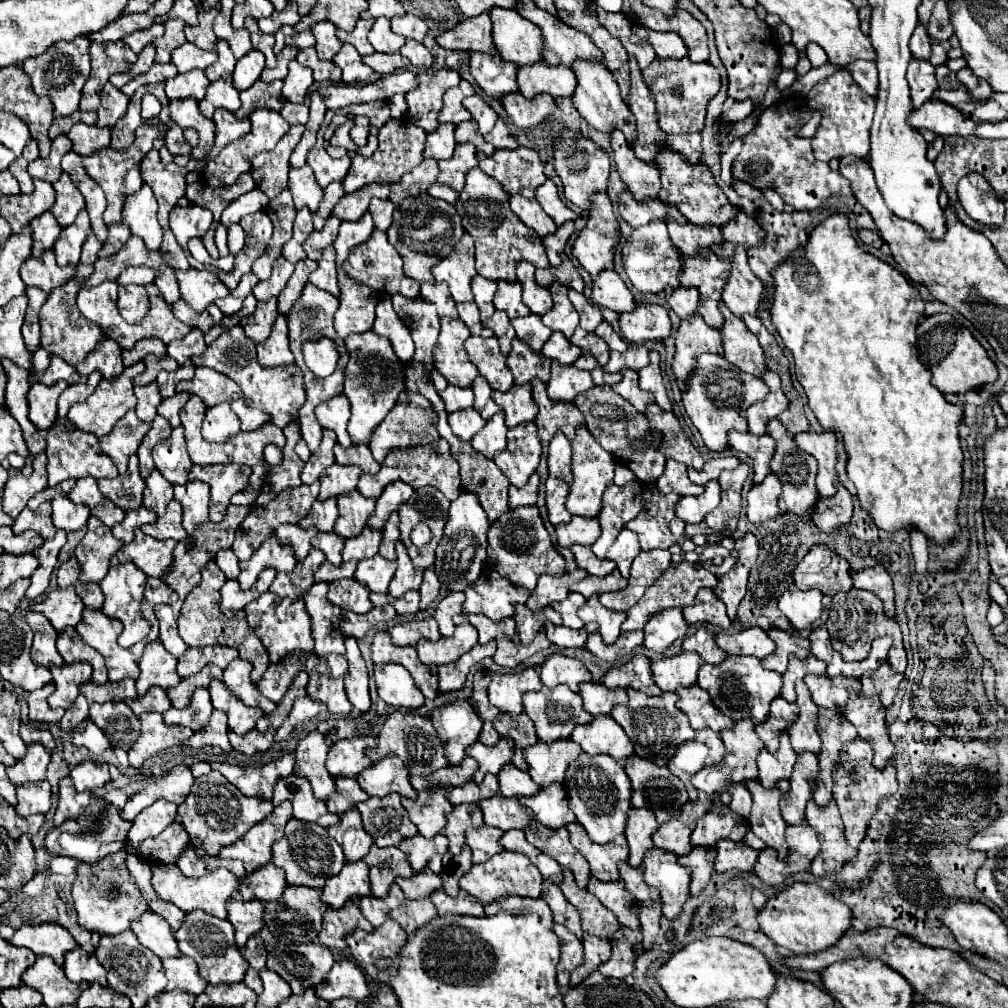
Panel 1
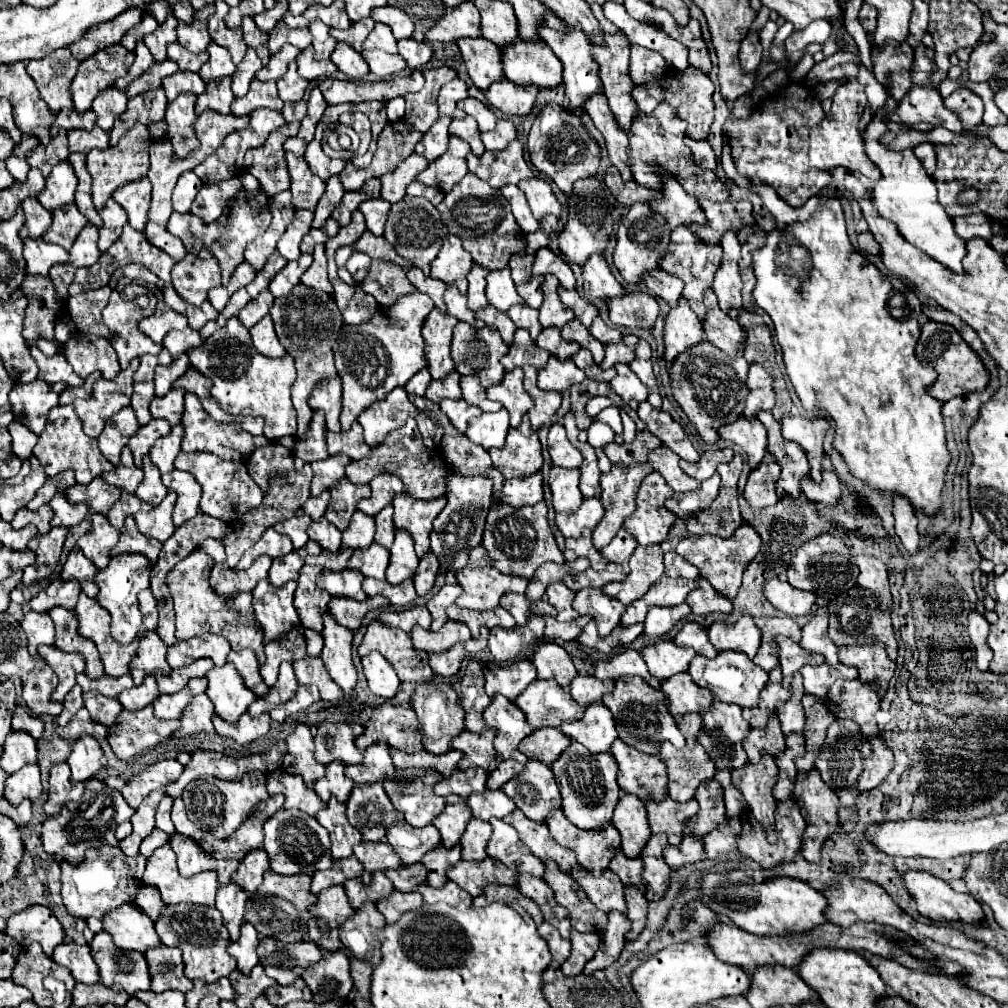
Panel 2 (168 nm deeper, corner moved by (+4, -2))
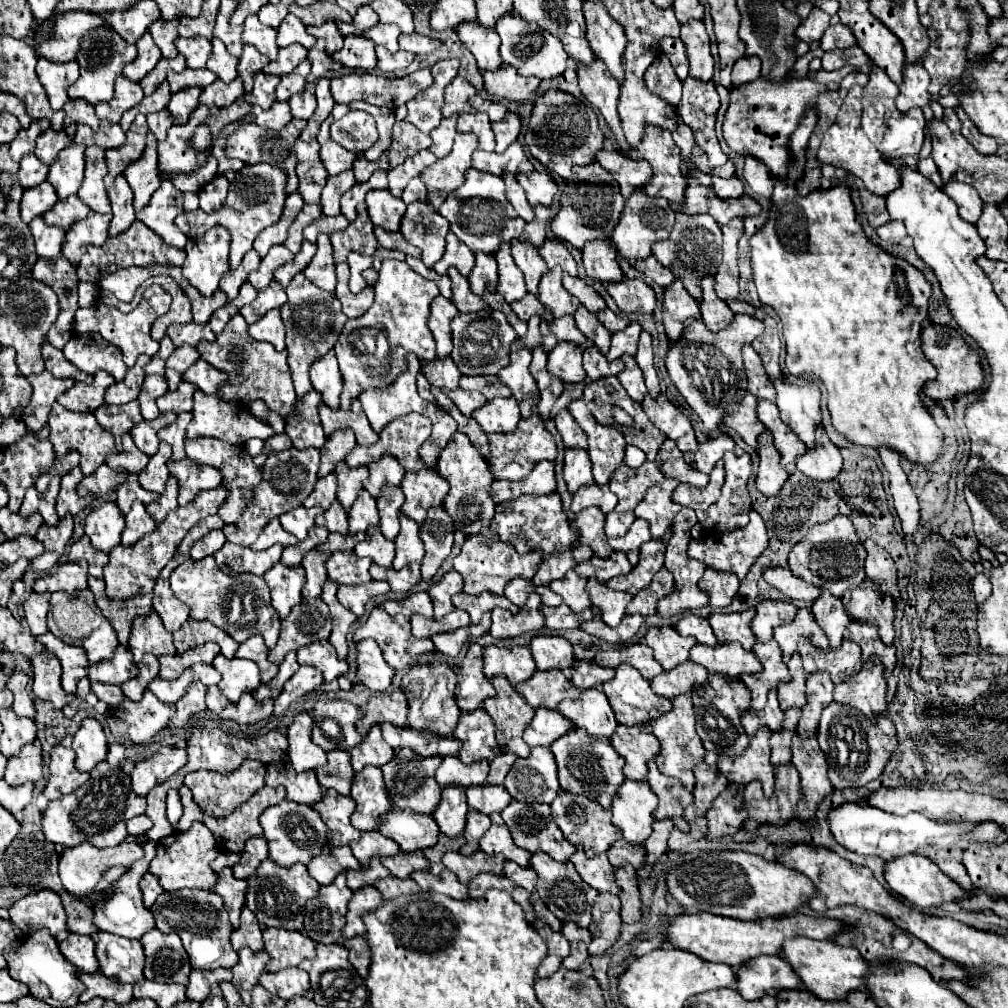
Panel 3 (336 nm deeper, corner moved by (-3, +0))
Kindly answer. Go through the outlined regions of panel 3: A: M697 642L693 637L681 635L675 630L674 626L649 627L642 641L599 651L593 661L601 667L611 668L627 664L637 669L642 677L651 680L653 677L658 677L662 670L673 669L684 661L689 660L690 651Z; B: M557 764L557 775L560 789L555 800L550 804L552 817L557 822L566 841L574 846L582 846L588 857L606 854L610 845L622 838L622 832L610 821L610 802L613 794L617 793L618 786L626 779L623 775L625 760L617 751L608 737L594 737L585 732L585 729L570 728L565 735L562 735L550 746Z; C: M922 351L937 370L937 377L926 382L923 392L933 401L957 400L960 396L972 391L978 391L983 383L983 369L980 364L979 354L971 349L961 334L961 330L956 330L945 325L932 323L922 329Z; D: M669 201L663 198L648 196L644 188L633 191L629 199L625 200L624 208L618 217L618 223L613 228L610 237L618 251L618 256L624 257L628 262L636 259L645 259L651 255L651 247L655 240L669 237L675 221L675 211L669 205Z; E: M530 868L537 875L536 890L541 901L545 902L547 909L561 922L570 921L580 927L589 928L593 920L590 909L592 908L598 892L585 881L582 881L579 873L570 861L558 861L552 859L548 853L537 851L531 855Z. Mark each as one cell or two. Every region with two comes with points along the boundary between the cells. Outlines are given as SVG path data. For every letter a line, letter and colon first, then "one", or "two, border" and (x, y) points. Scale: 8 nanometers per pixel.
A: two, border (641, 642), (653, 651), (654, 658), (662, 669)
B: two, border (560, 789), (564, 788), (576, 794), (592, 798), (609, 808)
C: one
D: one
E: one

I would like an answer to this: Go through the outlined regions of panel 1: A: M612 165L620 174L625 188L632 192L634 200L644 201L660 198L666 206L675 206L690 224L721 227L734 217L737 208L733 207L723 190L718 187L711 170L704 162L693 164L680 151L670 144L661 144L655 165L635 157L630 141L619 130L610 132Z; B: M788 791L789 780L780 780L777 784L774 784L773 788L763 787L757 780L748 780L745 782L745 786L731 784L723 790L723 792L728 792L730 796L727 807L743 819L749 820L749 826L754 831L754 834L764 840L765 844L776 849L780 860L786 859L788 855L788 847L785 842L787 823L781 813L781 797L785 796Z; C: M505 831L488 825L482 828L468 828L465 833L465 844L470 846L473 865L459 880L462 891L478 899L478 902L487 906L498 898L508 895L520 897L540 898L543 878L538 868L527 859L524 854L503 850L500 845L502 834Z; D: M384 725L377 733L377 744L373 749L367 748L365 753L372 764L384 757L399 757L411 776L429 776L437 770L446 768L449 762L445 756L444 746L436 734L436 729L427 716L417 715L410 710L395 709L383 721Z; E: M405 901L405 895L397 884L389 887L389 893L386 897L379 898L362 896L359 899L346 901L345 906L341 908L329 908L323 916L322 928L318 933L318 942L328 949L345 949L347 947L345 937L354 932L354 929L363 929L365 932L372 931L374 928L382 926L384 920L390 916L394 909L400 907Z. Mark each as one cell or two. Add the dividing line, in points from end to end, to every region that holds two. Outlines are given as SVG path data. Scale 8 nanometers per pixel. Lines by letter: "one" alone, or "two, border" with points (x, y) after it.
A: two, border (656, 163), (660, 182), (660, 190), (657, 193), (658, 197)
B: two, border (745, 785), (751, 799), (749, 819)
C: two, border (503, 850), (494, 854), (488, 860), (473, 864)
D: one
E: two, border (356, 899), (359, 911), (374, 927)

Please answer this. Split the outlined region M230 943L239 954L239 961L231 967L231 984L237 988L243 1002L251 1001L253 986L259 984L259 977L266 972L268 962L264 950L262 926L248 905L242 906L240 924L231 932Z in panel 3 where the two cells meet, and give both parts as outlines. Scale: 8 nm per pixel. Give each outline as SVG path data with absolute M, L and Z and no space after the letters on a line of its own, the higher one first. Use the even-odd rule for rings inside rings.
M247 904L242 906L240 924L231 932L230 943L234 951L243 947L250 947L253 951L264 950L262 926Z
M243 947L237 951L239 961L231 967L231 984L237 988L243 1002L251 1001L253 986L259 984L259 977L266 972L265 965L268 962L265 950L253 951L250 947Z

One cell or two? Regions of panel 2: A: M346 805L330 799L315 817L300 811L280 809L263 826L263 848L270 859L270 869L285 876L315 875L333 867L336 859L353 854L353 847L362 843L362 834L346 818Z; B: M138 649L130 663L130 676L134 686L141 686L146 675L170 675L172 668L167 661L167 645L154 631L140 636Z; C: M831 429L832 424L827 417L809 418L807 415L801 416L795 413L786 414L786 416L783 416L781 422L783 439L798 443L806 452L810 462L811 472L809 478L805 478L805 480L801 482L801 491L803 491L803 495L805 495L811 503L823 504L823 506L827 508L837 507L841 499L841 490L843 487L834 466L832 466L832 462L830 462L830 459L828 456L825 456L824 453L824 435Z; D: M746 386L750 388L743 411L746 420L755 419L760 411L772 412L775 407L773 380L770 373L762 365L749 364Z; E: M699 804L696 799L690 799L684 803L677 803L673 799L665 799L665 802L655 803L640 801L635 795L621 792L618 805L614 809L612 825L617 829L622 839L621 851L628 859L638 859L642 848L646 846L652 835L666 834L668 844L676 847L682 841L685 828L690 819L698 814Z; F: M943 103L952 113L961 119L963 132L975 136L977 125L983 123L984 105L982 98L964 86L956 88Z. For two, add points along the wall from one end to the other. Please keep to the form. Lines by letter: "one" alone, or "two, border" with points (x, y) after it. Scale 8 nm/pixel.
A: two, border (315, 817), (328, 835), (330, 853), (335, 859)
B: one
C: two, border (824, 455), (821, 458), (821, 481), (815, 482), (809, 478)
D: one
E: two, border (645, 804), (649, 829), (653, 834)
F: one

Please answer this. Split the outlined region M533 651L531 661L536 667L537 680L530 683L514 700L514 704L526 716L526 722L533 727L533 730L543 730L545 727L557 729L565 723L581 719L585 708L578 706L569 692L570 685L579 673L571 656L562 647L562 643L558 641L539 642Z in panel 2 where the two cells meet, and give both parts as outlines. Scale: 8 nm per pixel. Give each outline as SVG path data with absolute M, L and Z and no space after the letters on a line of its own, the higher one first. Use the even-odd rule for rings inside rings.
M543 641L537 644L531 657L536 667L537 680L555 679L559 687L569 690L570 685L579 675L574 662L558 641Z
M555 679L535 680L516 699L514 704L526 716L533 730L545 727L557 729L565 723L581 719L585 708L578 706L569 690L559 687Z

